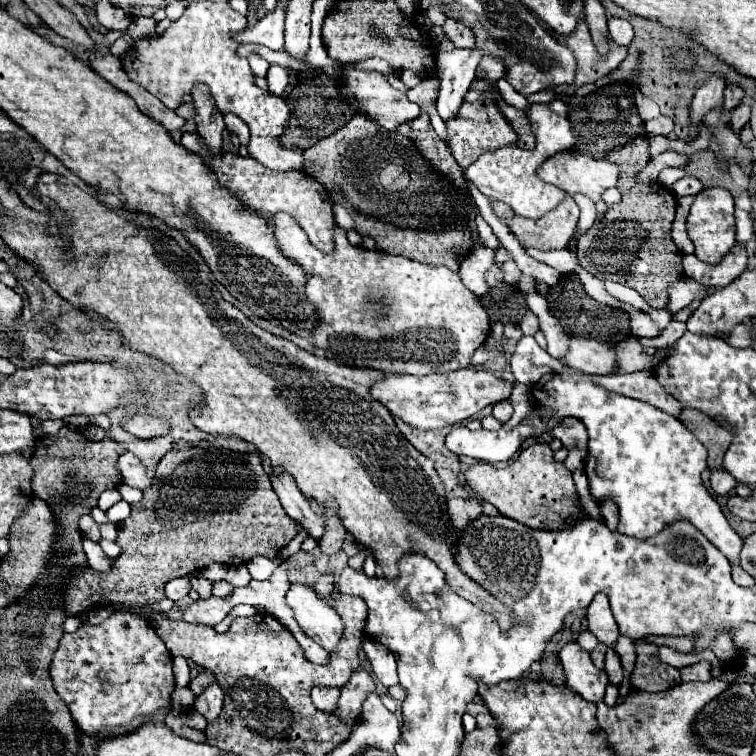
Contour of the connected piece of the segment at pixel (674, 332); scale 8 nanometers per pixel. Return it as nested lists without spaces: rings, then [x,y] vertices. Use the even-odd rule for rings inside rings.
[[[670,322],[666,328],[664,328],[664,332],[660,334],[660,338],[654,338],[651,341],[651,338],[639,338],[640,344],[643,348],[668,348],[668,346],[672,346],[682,334],[686,332],[686,324],[682,322]]]

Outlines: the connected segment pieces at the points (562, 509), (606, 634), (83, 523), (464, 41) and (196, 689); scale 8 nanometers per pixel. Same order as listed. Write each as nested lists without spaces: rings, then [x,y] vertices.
[[[532,444],[520,452],[516,460],[512,460],[504,468],[494,468],[492,464],[478,462],[470,466],[466,472],[466,484],[474,488],[486,502],[494,504],[502,516],[508,516],[520,524],[540,530],[562,530],[584,514],[576,504],[576,486],[572,480],[572,472],[564,468],[562,462],[552,458],[552,450],[548,444]]]
[[[597,593],[588,606],[586,612],[588,618],[588,630],[596,634],[600,642],[604,642],[608,648],[614,648],[620,632],[610,608],[608,596],[604,593]]]
[[[84,515],[80,517],[79,526],[82,533],[94,542],[101,539],[99,525],[94,521],[91,515]]]
[[[446,20],[442,26],[442,32],[448,40],[454,42],[456,48],[474,48],[474,34],[468,26],[464,26],[462,22],[454,22],[454,20]]]
[[[200,672],[192,682],[190,682],[190,690],[192,690],[192,694],[194,696],[198,696],[198,694],[202,694],[202,688],[206,690],[206,686],[208,684],[214,684],[216,682],[216,678],[214,678],[214,674],[210,674],[210,672]]]

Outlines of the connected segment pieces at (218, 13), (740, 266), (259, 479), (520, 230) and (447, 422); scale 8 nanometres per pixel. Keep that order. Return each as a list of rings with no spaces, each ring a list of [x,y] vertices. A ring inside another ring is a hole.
[[[192,2],[184,10],[182,18],[172,22],[172,26],[162,36],[136,40],[134,46],[124,54],[122,66],[132,82],[146,88],[170,110],[176,110],[182,104],[182,96],[190,94],[194,84],[202,82],[210,86],[218,108],[222,112],[240,116],[248,124],[248,154],[254,160],[278,172],[304,170],[304,150],[296,146],[286,148],[280,142],[284,124],[288,120],[286,102],[254,86],[254,74],[248,66],[248,60],[236,54],[238,44],[232,40],[232,34],[244,28],[246,16],[232,10],[228,2]]]
[[[734,246],[716,266],[700,262],[698,258],[694,258],[694,254],[686,254],[682,257],[684,275],[710,288],[728,286],[734,278],[738,278],[746,270],[746,264],[748,264],[748,256],[744,246]]]
[[[192,446],[188,450],[174,450],[158,462],[152,486],[144,490],[144,498],[138,504],[132,504],[130,518],[122,522],[122,528],[118,532],[118,544],[124,552],[120,558],[114,560],[114,568],[110,572],[96,572],[92,568],[80,570],[64,586],[64,608],[70,616],[80,616],[86,610],[94,608],[112,610],[116,606],[122,606],[126,610],[136,610],[140,606],[148,606],[156,600],[166,598],[164,586],[172,578],[200,572],[212,562],[240,566],[254,556],[276,558],[278,552],[296,534],[296,522],[284,514],[284,508],[280,506],[272,484],[268,484],[268,474],[258,456],[240,456],[230,450],[204,450],[198,446]]]
[[[566,198],[566,202],[560,202],[554,210],[538,220],[514,214],[510,218],[510,228],[524,248],[538,248],[544,252],[556,248],[562,250],[568,246],[568,240],[576,230],[578,214],[580,208],[576,202],[572,198]]]
[[[462,368],[450,374],[428,374],[428,376],[398,376],[390,374],[378,384],[372,386],[372,396],[380,400],[392,416],[408,422],[414,428],[422,430],[438,430],[452,426],[456,422],[464,422],[482,408],[508,400],[514,384],[506,382],[492,372]]]

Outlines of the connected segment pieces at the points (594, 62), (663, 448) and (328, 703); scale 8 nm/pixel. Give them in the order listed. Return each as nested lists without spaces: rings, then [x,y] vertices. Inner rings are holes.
[[[586,20],[578,22],[578,28],[576,28],[574,34],[570,34],[570,36],[556,36],[556,38],[558,38],[560,44],[568,46],[570,50],[574,50],[574,56],[578,60],[578,72],[576,72],[574,84],[572,86],[556,86],[554,90],[558,94],[572,94],[576,88],[580,88],[580,86],[584,86],[588,82],[600,80],[602,76],[606,76],[612,70],[616,70],[618,64],[626,58],[626,52],[628,52],[628,48],[616,46],[610,40],[610,54],[606,58],[602,58],[596,52],[596,46],[592,44]]]
[[[546,374],[542,376],[534,386],[532,386],[532,398],[534,402],[538,400],[538,410],[530,410],[522,422],[514,430],[500,428],[496,432],[490,430],[468,430],[466,426],[452,428],[452,432],[446,438],[448,450],[452,450],[458,456],[470,456],[470,458],[480,458],[486,462],[508,462],[520,446],[538,434],[550,432],[552,430],[552,418],[556,422],[562,422],[564,418],[578,418],[586,430],[588,430],[588,456],[586,456],[586,476],[590,482],[590,490],[596,496],[596,500],[614,500],[620,508],[620,524],[618,532],[634,538],[650,538],[658,534],[666,524],[676,522],[676,520],[688,520],[692,522],[730,562],[740,560],[740,550],[742,550],[742,538],[730,528],[730,524],[724,516],[718,502],[712,498],[706,488],[702,488],[702,470],[706,468],[706,448],[704,444],[674,416],[668,416],[660,412],[658,408],[620,396],[616,392],[608,392],[606,388],[600,388],[598,384],[592,384],[590,380],[584,380],[584,376],[576,378],[568,376],[562,378],[560,374]]]
[[[314,686],[312,690],[312,702],[322,712],[332,712],[338,704],[338,696],[340,696],[340,690],[332,686]]]

